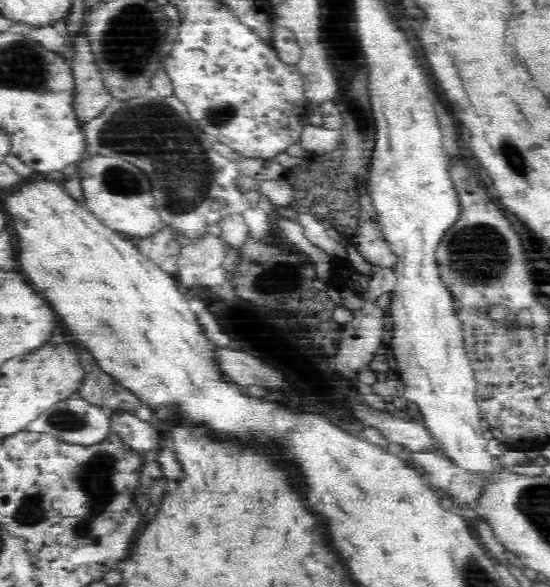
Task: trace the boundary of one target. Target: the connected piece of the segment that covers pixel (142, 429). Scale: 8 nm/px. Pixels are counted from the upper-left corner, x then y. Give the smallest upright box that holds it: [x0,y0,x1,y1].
[111,413,160,457]

